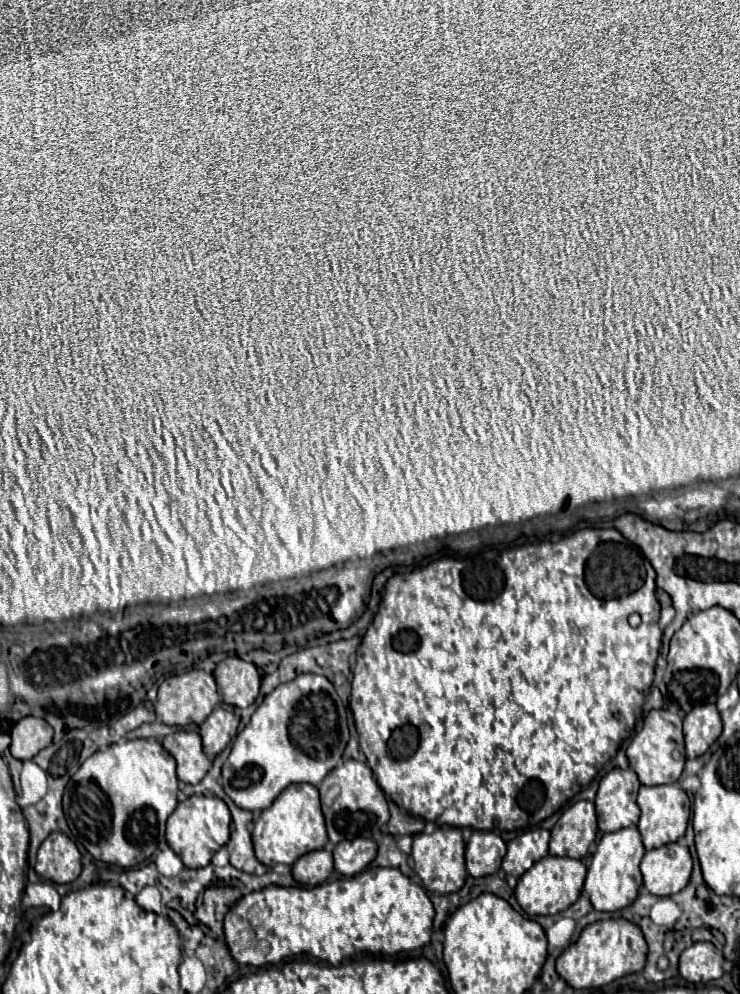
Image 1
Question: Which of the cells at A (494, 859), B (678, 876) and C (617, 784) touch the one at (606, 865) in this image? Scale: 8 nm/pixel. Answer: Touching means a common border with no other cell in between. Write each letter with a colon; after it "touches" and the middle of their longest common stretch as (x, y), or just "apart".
A: apart
B: touches (640, 869)
C: touches (618, 829)

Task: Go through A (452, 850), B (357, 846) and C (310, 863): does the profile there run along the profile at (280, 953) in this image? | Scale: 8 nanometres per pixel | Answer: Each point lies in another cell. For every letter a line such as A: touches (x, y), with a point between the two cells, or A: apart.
A: touches (422, 885)
B: touches (358, 873)
C: touches (313, 886)

